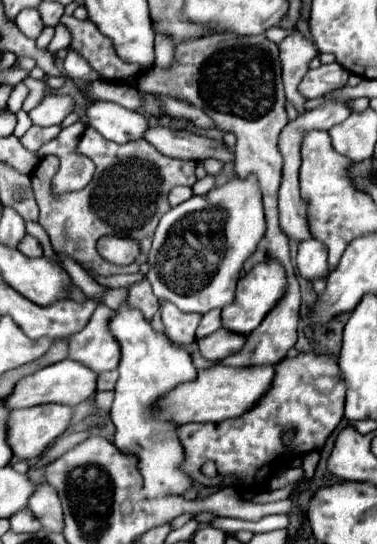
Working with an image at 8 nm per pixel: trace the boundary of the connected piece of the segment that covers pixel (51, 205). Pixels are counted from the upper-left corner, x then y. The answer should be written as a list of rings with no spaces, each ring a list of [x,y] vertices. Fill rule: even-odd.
[[[92,126],[86,128],[78,144],[78,152],[86,154],[94,164],[96,172],[92,182],[78,192],[68,192],[62,196],[50,194],[50,180],[58,172],[58,158],[44,156],[38,168],[32,172],[32,190],[40,208],[38,224],[48,232],[52,248],[56,254],[64,254],[76,260],[88,276],[114,276],[114,274],[136,274],[140,266],[148,260],[150,244],[158,220],[170,210],[168,190],[174,186],[192,186],[196,182],[192,160],[176,160],[162,156],[150,142],[134,140],[126,144],[116,144],[98,134]],[[102,236],[130,236],[140,240],[142,254],[130,266],[114,266],[106,262],[96,252],[96,242]]]

